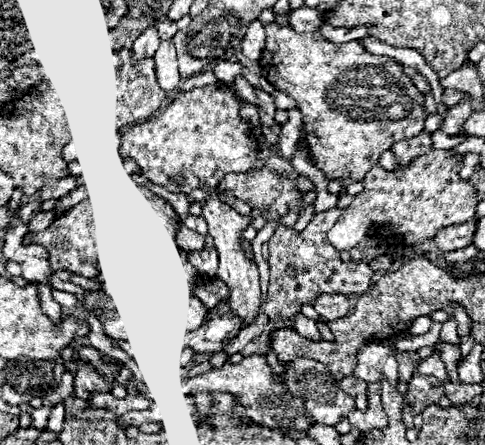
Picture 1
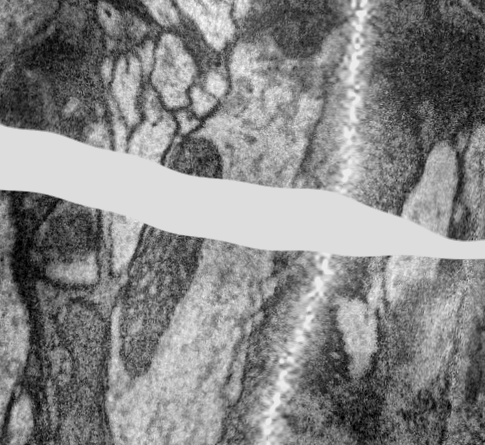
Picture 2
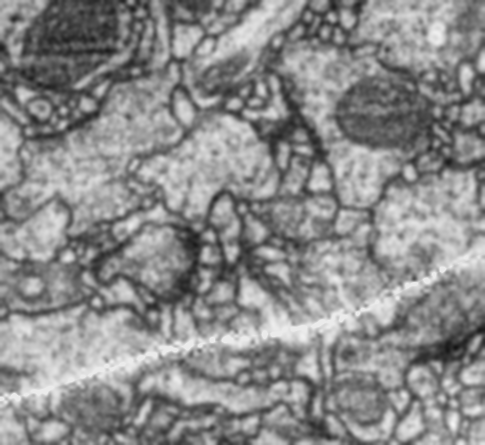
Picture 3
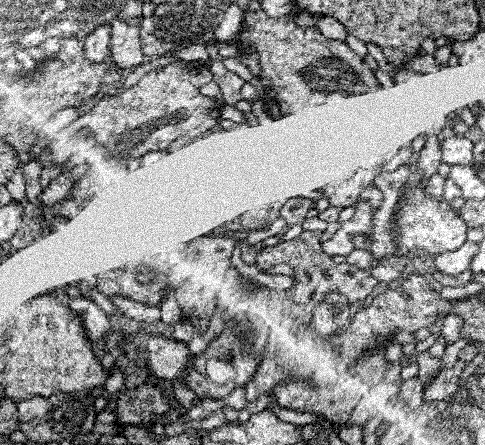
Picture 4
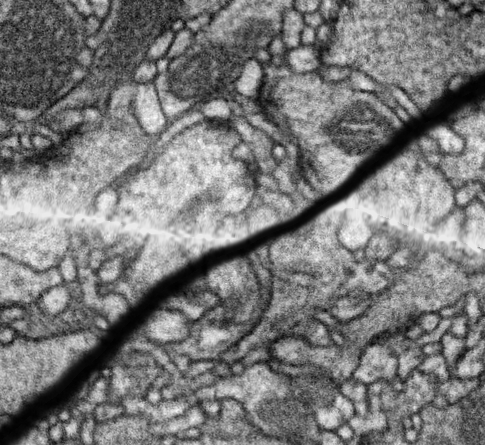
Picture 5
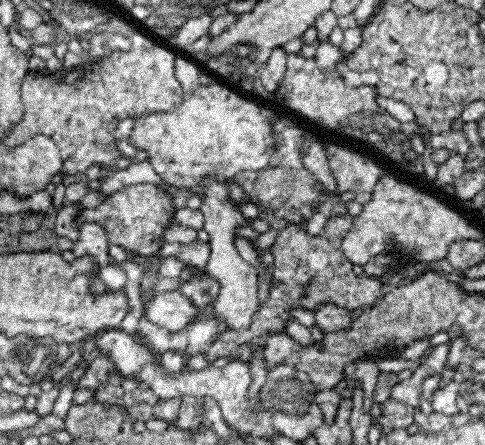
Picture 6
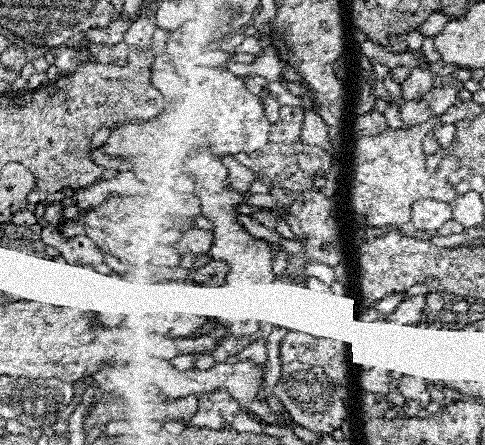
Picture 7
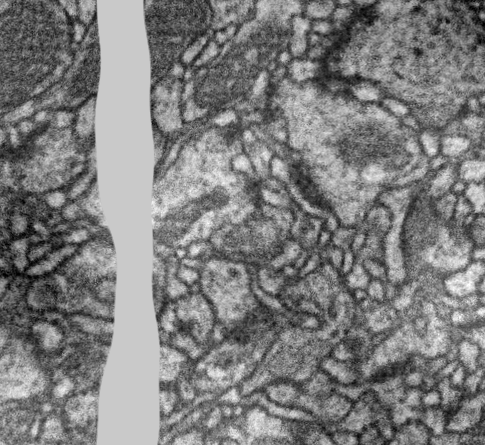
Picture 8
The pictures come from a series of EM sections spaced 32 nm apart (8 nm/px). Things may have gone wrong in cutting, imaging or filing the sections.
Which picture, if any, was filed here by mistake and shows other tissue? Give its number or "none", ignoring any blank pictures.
2

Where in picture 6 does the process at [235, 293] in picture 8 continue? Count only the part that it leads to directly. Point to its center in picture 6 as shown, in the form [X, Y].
[238, 301]

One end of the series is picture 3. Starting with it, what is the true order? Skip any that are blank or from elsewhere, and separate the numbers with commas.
3, 7, 6, 1, 5, 4, 8

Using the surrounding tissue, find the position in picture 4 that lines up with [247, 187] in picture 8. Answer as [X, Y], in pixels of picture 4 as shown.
[212, 107]

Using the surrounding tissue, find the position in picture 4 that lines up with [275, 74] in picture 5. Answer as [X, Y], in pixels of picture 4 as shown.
[252, 17]

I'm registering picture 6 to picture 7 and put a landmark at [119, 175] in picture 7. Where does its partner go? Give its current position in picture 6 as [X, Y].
[138, 162]

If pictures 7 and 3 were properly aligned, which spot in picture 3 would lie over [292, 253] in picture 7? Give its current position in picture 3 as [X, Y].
[308, 310]

